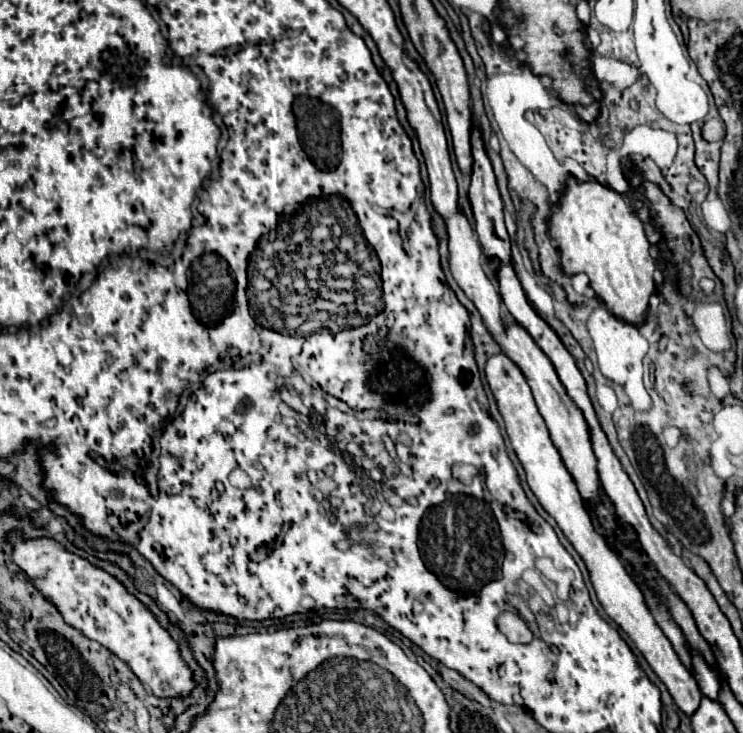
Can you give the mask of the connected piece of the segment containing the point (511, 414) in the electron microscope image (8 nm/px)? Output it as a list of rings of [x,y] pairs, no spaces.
[[[499,353],[487,360],[485,376],[487,376],[489,388],[491,388],[491,392],[497,400],[499,412],[505,420],[505,428],[507,428],[507,436],[511,440],[511,446],[513,446],[513,450],[515,450],[515,454],[517,454],[517,458],[519,458],[519,462],[521,462],[521,466],[527,474],[527,484],[529,484],[531,492],[535,494],[535,498],[539,500],[543,510],[551,518],[555,518],[555,522],[561,528],[561,532],[565,534],[565,538],[573,544],[577,554],[583,558],[583,562],[589,570],[589,578],[591,578],[591,584],[595,588],[595,594],[597,594],[603,610],[607,612],[607,616],[613,618],[615,624],[619,628],[623,628],[623,632],[635,642],[637,650],[645,656],[647,664],[653,668],[653,672],[659,676],[659,680],[671,692],[675,704],[687,716],[691,716],[699,708],[701,690],[697,688],[697,682],[687,672],[687,668],[681,664],[681,660],[675,654],[671,642],[665,638],[665,634],[661,632],[661,628],[653,620],[649,608],[645,606],[641,590],[637,588],[637,584],[627,574],[619,556],[595,532],[595,528],[591,524],[591,518],[589,518],[589,514],[583,506],[583,498],[581,498],[581,494],[575,486],[575,480],[573,480],[573,476],[569,476],[557,448],[553,446],[553,442],[549,438],[549,430],[545,426],[545,420],[537,410],[531,388],[525,382],[521,370],[505,354]]]

